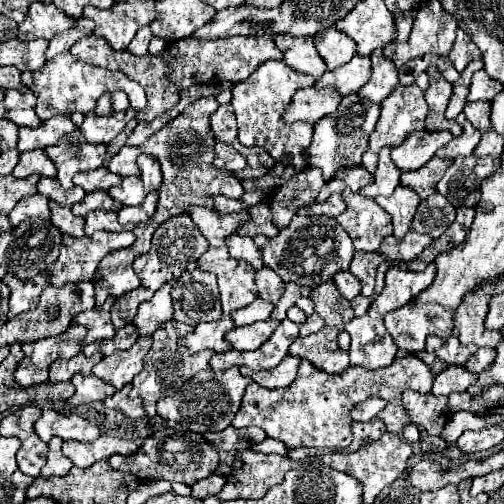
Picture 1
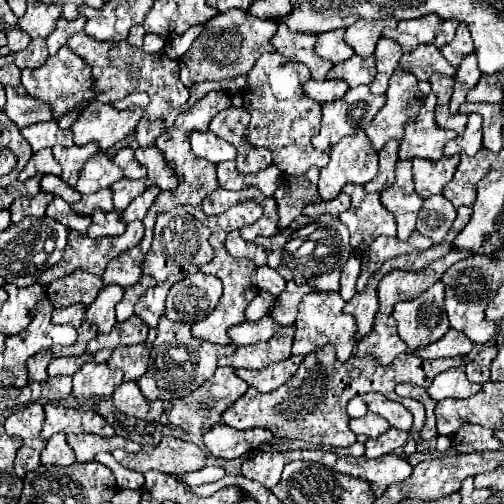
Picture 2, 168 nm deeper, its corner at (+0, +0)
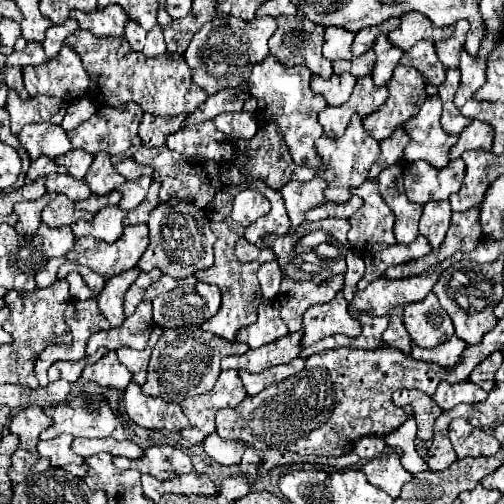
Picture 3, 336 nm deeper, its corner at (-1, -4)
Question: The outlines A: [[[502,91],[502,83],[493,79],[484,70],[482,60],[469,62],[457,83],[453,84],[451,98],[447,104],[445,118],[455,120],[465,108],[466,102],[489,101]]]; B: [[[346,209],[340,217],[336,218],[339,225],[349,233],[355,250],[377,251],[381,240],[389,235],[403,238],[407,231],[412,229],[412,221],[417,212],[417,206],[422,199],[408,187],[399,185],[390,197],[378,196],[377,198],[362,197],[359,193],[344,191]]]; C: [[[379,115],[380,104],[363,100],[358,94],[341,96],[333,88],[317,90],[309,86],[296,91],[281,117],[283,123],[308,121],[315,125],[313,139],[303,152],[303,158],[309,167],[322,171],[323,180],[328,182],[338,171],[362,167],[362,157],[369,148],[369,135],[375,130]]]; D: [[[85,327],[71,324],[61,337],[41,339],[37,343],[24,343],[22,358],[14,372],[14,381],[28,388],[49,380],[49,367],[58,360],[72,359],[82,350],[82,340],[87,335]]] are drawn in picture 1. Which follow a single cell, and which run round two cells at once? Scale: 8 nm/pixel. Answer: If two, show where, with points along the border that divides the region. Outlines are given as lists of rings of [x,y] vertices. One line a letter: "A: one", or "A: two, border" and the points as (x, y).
A: two, border (483, 69), (478, 69), (470, 78), (466, 101)
B: two, border (375, 198), (374, 200), (391, 220), (392, 234)
C: two, border (342, 96), (336, 109), (322, 116), (314, 124)
D: one

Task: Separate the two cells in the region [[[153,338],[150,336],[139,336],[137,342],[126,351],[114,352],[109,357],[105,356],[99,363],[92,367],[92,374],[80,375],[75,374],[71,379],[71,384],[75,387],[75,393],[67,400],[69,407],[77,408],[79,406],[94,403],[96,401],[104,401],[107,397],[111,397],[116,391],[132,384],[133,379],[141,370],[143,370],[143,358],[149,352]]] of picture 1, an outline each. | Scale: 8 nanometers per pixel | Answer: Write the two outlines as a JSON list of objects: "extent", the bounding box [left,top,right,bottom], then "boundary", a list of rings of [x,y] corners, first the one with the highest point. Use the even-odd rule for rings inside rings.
[{"extent":[92,336,152,391],"boundary":[[[139,336],[130,349],[103,357],[92,367],[92,375],[113,385],[116,391],[121,390],[127,384],[132,384],[135,376],[143,370],[143,358],[149,352],[152,343],[152,337]]]},{"extent":[67,374,116,408],"boundary":[[[75,374],[70,383],[75,387],[74,395],[67,400],[69,407],[72,408],[91,404],[96,401],[104,401],[116,392],[113,385],[105,383],[105,381],[92,374]]]}]

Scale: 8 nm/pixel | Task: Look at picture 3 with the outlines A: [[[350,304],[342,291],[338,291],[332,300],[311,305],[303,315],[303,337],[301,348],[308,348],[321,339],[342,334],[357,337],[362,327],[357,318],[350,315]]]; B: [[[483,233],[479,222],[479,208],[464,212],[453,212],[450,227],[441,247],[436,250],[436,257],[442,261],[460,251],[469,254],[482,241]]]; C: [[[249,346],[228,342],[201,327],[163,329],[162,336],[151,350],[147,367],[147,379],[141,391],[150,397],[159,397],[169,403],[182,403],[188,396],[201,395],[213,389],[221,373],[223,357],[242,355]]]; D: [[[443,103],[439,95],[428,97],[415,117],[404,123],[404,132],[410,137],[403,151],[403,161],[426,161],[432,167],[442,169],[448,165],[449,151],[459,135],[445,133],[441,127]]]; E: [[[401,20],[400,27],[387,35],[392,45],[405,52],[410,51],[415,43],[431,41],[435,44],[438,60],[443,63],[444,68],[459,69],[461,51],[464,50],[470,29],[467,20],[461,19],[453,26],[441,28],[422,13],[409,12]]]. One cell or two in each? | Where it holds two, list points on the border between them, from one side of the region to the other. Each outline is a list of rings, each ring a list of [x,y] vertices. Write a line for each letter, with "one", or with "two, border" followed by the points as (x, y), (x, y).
A: one
B: one
C: one
D: one
E: two, border (453, 26), (453, 33), (435, 44)

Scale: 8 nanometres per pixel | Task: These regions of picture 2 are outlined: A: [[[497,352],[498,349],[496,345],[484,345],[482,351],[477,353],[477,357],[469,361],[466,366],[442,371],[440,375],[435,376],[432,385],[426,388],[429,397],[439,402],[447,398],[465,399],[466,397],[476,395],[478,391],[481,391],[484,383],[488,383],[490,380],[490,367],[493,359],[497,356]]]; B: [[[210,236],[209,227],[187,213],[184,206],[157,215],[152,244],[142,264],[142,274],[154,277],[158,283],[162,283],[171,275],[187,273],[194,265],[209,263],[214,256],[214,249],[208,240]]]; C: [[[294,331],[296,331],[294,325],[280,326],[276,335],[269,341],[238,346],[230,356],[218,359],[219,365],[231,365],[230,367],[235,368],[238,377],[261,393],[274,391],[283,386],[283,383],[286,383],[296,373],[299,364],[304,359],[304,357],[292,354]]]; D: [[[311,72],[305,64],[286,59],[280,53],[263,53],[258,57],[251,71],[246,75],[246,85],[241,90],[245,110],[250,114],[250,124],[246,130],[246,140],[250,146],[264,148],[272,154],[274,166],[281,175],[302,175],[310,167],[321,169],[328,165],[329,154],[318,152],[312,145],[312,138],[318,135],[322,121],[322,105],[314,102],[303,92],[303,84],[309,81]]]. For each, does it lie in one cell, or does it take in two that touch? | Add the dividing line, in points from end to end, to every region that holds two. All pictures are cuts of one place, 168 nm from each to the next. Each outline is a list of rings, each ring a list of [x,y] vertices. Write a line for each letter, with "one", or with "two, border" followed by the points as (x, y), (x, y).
A: two, border (463, 367), (465, 375), (481, 386)
B: one
C: two, border (292, 354), (262, 368), (240, 367), (236, 370)
D: one

